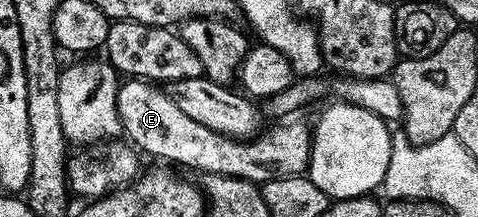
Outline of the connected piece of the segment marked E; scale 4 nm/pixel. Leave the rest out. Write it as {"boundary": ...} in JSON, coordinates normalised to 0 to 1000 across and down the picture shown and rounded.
{"boundary":[[[268,359],[251,378],[245,502],[257,562],[257,622],[301,719],[326,714],[402,770],[425,806],[477,806],[548,853],[561,825],[636,802],[651,747],[653,590],[644,571],[640,585],[634,567],[592,558],[523,641],[490,641],[404,558],[339,396],[303,364]]]}

